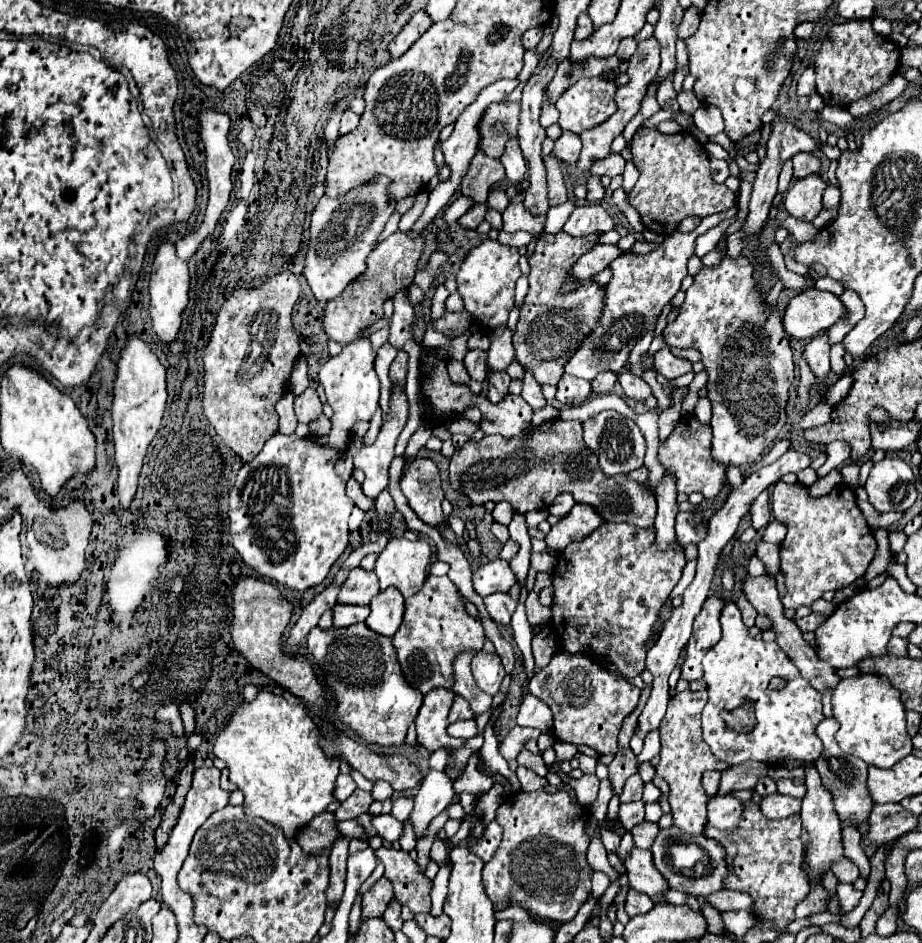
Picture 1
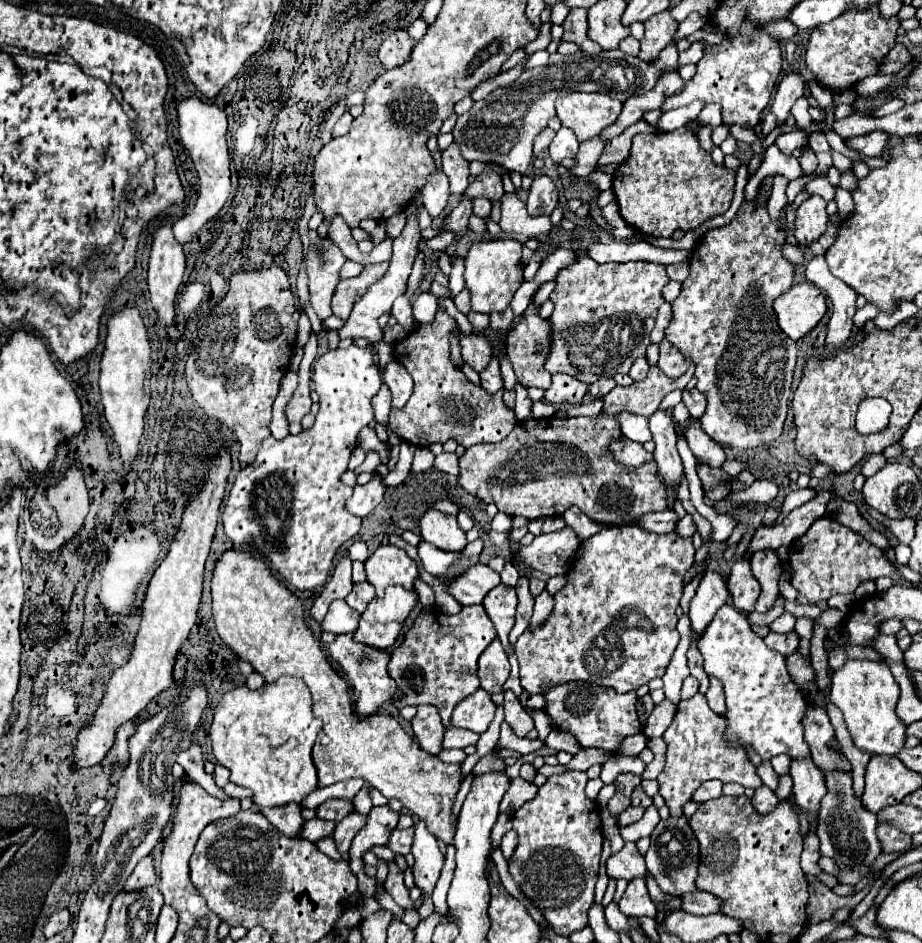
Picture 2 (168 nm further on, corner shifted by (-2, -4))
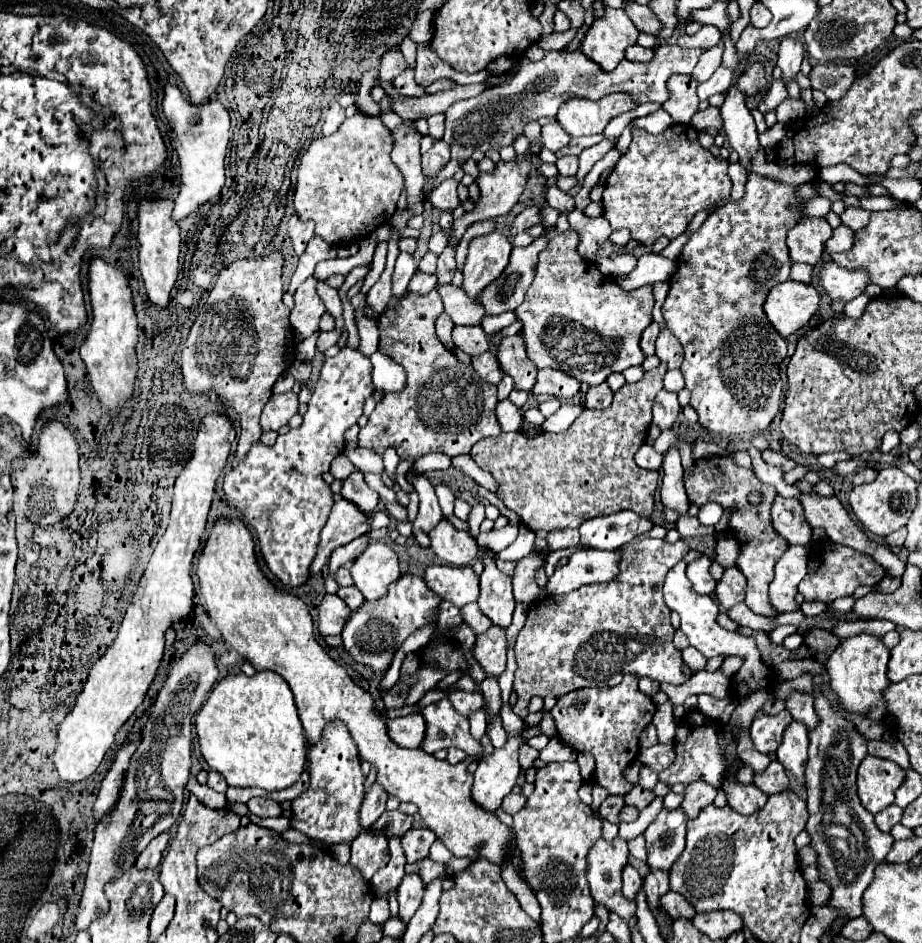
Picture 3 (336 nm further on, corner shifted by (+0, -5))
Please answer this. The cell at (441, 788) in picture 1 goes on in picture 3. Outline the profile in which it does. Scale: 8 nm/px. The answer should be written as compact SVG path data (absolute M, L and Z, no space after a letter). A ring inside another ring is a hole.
M407 874L401 882L401 886L397 888L397 900L399 900L399 918L403 924L407 924L411 920L411 916L415 914L415 910L421 904L423 898L423 884L417 878L417 874Z

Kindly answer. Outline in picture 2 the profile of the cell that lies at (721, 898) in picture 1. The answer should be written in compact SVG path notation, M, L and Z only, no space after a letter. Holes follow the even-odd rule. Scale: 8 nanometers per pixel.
M705 891L685 893L685 895L681 895L681 899L683 899L681 909L685 909L687 913L693 913L693 915L711 915L711 913L721 911L719 897L713 897L711 893L705 893Z

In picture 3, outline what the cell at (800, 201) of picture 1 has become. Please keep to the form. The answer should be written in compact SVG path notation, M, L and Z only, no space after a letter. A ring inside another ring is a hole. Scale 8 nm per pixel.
M803 218L787 234L787 248L791 262L805 262L815 266L823 258L825 242L833 230L825 218Z

